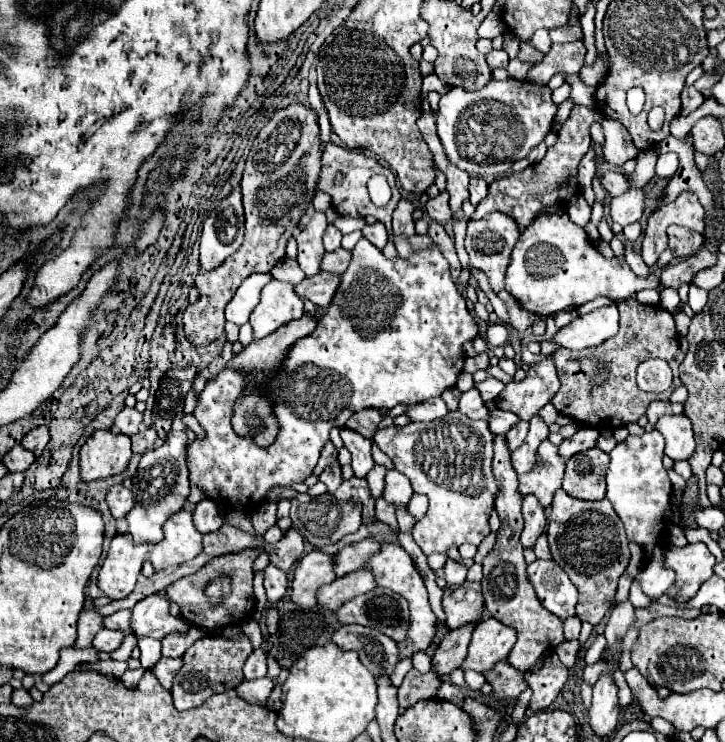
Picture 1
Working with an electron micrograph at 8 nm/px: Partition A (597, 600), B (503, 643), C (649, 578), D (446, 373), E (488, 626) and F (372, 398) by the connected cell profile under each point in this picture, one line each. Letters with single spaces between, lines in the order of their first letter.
A
B E
C
D F

